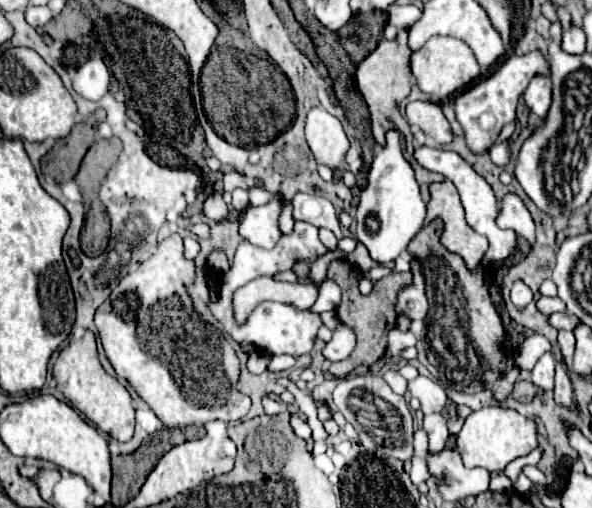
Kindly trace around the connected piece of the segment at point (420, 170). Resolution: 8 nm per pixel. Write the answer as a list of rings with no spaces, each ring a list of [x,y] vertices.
[[[399,32],[397,40],[381,40],[377,50],[373,50],[359,66],[357,66],[357,86],[369,106],[371,112],[371,124],[373,124],[373,136],[377,140],[377,144],[385,144],[385,132],[387,130],[397,130],[401,134],[401,142],[403,142],[403,156],[407,158],[407,162],[413,166],[415,170],[415,180],[419,182],[421,196],[424,202],[429,201],[429,186],[433,182],[443,182],[445,178],[441,174],[429,172],[425,170],[415,158],[413,158],[413,134],[409,130],[407,120],[399,114],[399,102],[405,100],[411,92],[411,82],[413,82],[413,74],[411,74],[411,48],[407,44],[407,32]]]

